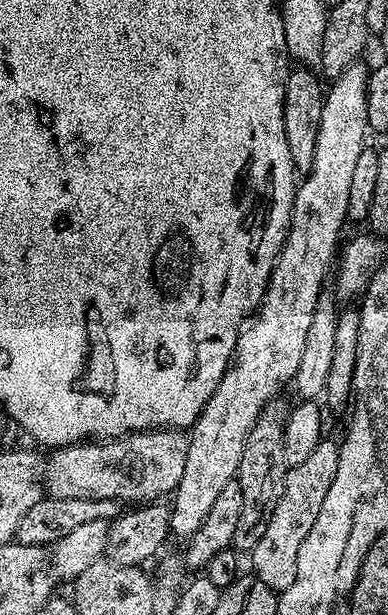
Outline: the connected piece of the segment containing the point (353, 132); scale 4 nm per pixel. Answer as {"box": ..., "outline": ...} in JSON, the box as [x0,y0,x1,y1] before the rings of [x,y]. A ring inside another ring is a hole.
{"box":[169,63,370,534],"outline":[[[361,63],[351,64],[332,78],[330,89],[328,86],[324,90],[323,119],[319,119],[319,139],[315,139],[315,159],[309,174],[298,184],[285,245],[277,256],[257,312],[241,327],[228,371],[219,379],[219,387],[215,387],[211,399],[207,399],[201,414],[188,430],[187,467],[183,467],[183,479],[179,479],[171,494],[169,527],[174,534],[192,534],[200,525],[219,491],[235,480],[239,459],[243,457],[243,443],[255,419],[259,419],[259,411],[297,376],[311,315],[326,288],[329,256],[333,253],[337,232],[347,225],[347,195],[351,192],[355,163],[367,147],[369,74],[370,70],[364,69]]]}

